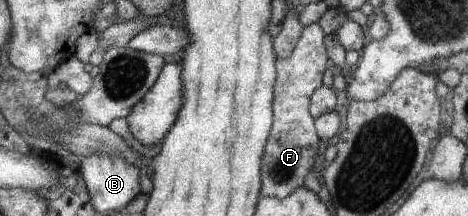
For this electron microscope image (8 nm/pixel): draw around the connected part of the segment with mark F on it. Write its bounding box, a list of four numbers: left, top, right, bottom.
[260,23,328,199]

